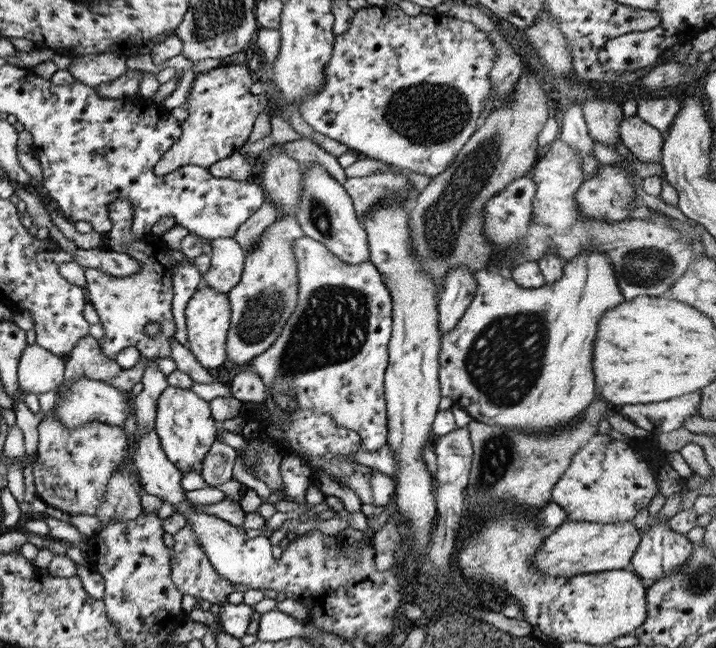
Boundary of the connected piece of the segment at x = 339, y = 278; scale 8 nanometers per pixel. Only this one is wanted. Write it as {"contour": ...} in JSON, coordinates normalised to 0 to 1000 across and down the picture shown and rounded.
{"contour":[[[423,364],[409,370],[412,380],[408,380],[411,386],[411,398],[416,403],[416,469],[413,478],[405,486],[402,497],[397,502],[394,512],[388,517],[388,522],[380,529],[380,534],[365,543],[356,554],[348,559],[349,571],[358,573],[358,577],[366,583],[372,603],[374,608],[380,606],[398,606],[399,603],[411,603],[412,614],[409,619],[415,623],[413,630],[419,631],[441,631],[450,637],[458,637],[464,640],[464,645],[471,651],[472,659],[480,659],[494,667],[499,667],[504,673],[504,691],[511,698],[525,698],[541,685],[542,676],[542,650],[541,650],[541,627],[538,616],[538,596],[536,582],[538,571],[543,557],[543,525],[546,523],[547,509],[547,468],[546,454],[542,443],[535,434],[532,420],[528,420],[525,409],[517,401],[506,403],[500,407],[486,407],[483,403],[469,398],[464,389],[458,389],[454,377],[439,370],[432,364]]]}

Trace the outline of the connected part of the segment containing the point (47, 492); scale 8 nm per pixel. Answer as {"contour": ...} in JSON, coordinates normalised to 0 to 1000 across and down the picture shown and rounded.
{"contour":[[[73,633],[59,645],[53,667],[54,688],[47,701],[45,725],[52,770],[98,796],[134,798],[138,781],[148,773],[151,739],[179,705],[180,679],[175,662],[142,651],[92,660]]]}

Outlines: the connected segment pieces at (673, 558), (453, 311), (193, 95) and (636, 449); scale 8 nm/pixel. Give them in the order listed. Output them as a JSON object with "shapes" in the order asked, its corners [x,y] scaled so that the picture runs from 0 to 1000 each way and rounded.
{"shapes":[[[[933,804],[902,815],[878,870],[901,901],[943,884],[966,855],[969,840],[953,823],[939,821]]],[[[648,406],[633,410],[619,429],[619,449],[612,468],[613,505],[619,519],[648,488],[662,463],[666,429]]],[[[307,99],[272,114],[258,162],[263,182],[250,188],[253,211],[226,239],[216,256],[216,267],[229,272],[261,253],[292,261],[332,235],[352,207],[358,181],[376,168],[377,151],[373,147],[355,147],[349,140],[359,120],[344,99]]],[[[834,668],[802,701],[799,715],[771,755],[768,775],[781,778],[796,806],[860,809],[883,802],[922,762],[919,730],[933,715],[933,691],[916,691],[913,682],[913,676],[874,679]]]]}

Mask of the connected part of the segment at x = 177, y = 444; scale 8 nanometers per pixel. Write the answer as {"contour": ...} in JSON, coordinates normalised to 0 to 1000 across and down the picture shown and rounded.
{"contour":[[[235,594],[221,613],[218,639],[215,662],[232,707],[254,727],[254,731],[279,727],[288,698],[303,677],[306,656],[296,642],[292,620],[274,610],[268,600]]]}

